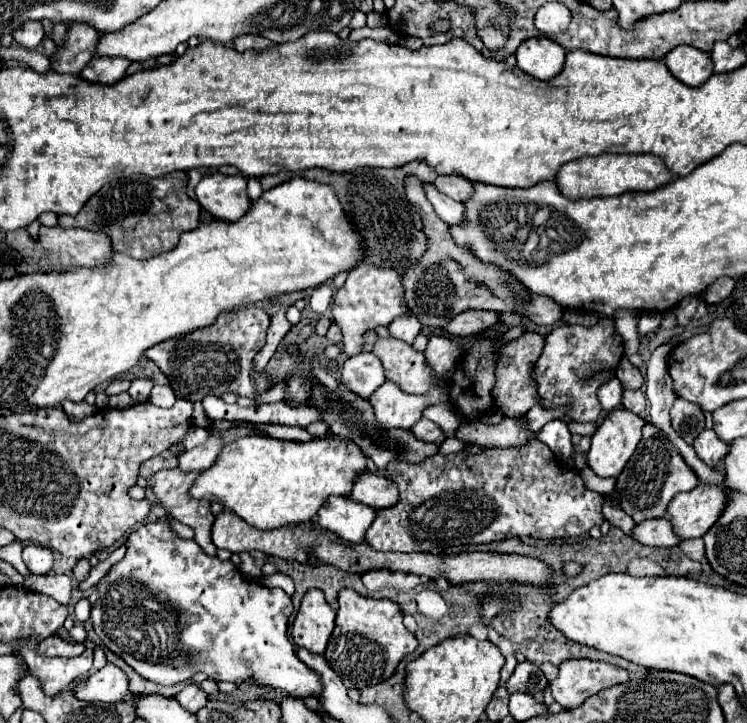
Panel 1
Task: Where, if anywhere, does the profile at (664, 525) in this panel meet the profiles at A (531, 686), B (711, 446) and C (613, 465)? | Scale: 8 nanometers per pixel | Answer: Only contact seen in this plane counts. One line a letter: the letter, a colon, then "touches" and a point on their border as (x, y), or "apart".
A: apart
B: apart
C: apart

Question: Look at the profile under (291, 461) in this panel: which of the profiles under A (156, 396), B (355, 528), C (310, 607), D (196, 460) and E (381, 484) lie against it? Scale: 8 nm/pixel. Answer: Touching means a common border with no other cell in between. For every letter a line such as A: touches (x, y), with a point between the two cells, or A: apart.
A: apart
B: touches (327, 499)
C: apart
D: touches (214, 460)
E: touches (355, 482)

